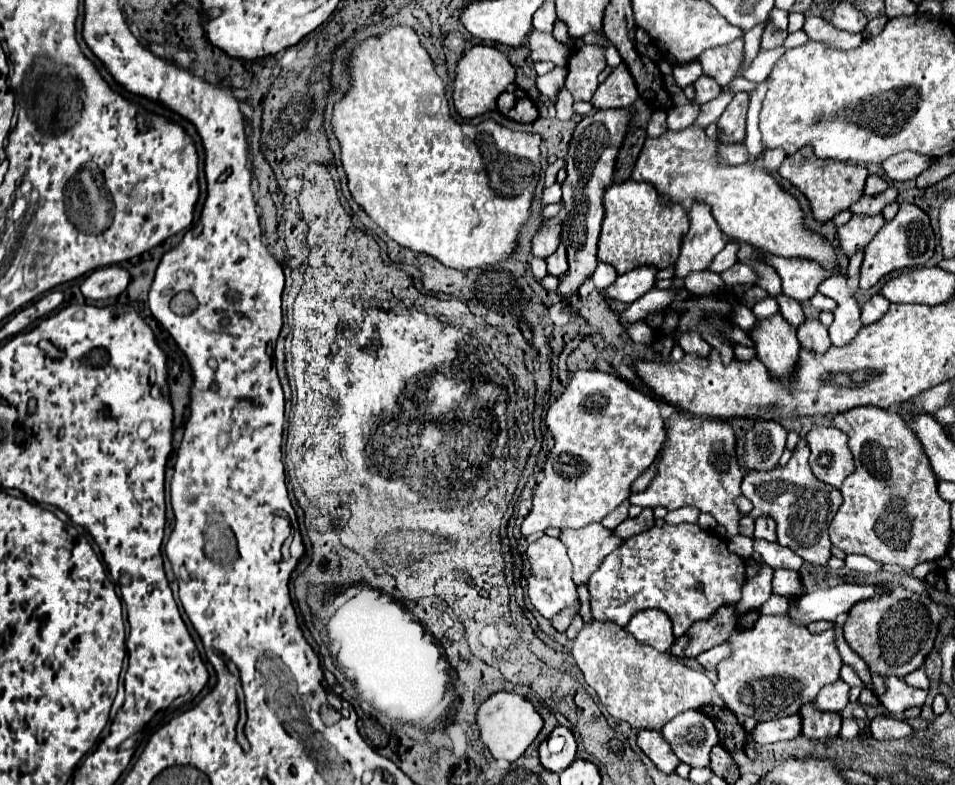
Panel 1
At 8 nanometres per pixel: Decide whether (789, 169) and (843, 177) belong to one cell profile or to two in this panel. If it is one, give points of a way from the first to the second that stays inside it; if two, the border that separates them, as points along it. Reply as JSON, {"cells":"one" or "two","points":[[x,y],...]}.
{"cells":"one","points":[[833,169],[839,178]]}

